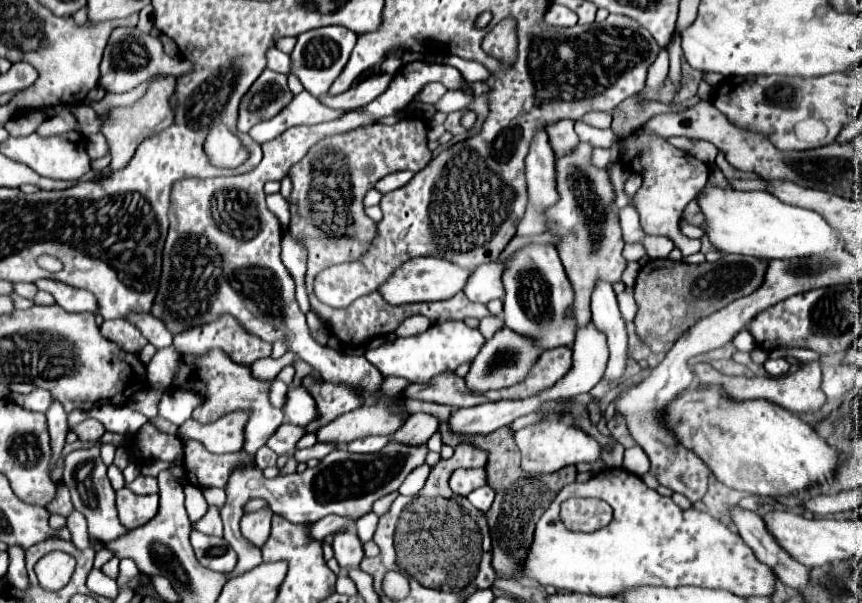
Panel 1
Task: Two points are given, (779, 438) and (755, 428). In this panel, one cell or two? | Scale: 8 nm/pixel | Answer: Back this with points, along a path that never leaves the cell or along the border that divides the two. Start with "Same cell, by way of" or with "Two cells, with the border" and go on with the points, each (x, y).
Same cell, by way of (767, 428)

